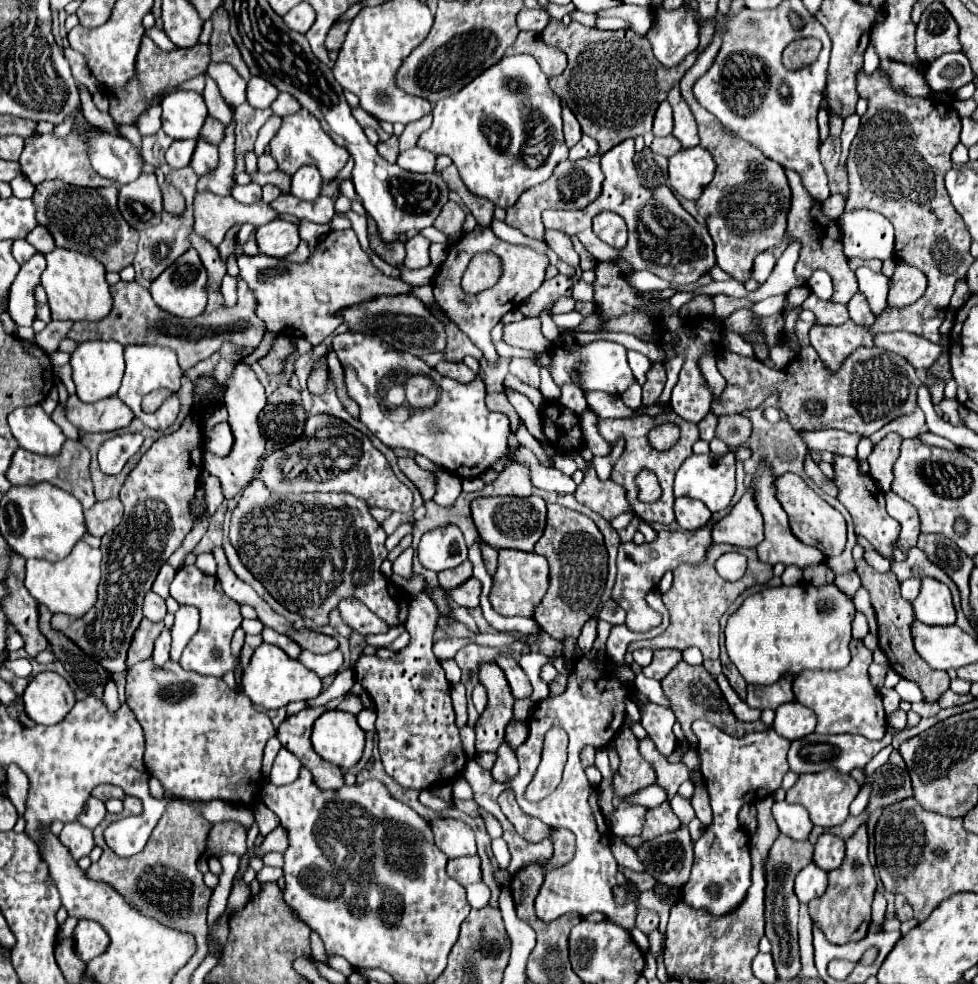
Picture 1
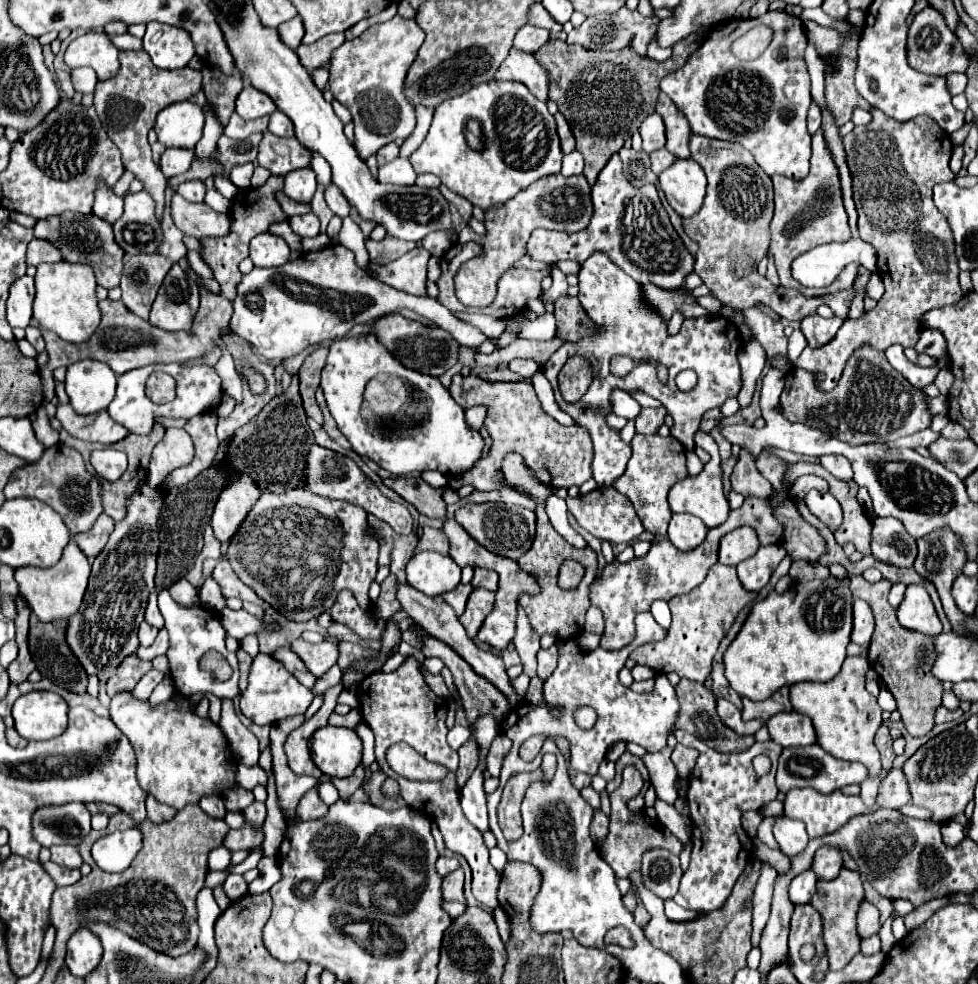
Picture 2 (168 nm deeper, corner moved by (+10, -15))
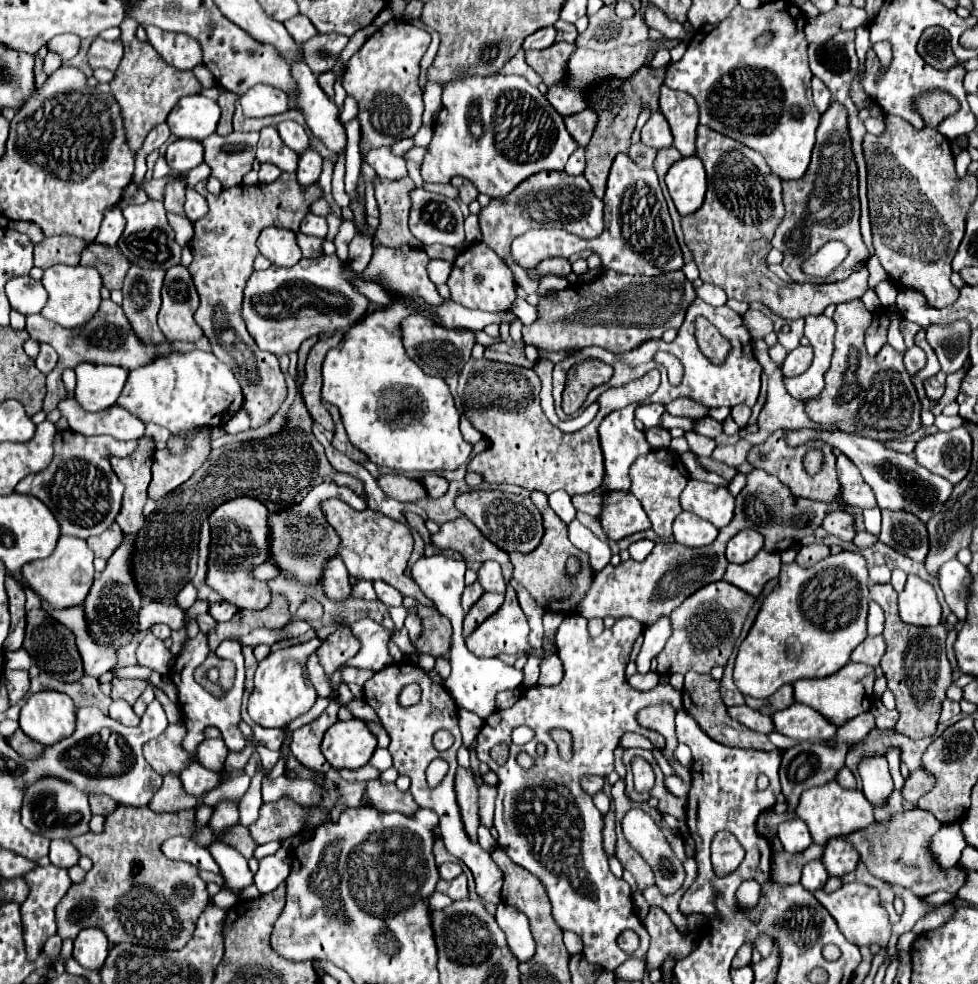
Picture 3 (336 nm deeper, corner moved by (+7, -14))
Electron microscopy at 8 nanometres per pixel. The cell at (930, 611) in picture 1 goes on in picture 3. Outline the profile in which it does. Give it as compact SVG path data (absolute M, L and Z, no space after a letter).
M909 576L905 590L899 594L899 614L905 624L937 626L941 624L941 606L933 586L919 576Z

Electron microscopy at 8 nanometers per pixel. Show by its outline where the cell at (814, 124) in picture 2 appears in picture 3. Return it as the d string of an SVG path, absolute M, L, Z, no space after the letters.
M813 78L813 102L815 102L819 114L825 114L827 108L831 106L829 90L825 88L825 84L823 84L819 78Z

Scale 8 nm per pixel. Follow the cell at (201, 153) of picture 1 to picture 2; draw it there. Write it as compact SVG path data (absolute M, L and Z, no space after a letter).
M186 181L176 189L176 193L180 193L190 203L202 203L206 195L206 187L202 181Z

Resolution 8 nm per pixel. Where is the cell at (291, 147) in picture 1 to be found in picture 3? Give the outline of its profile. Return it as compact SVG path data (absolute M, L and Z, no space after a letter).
M263 128L261 138L257 142L257 160L275 164L283 172L295 172L299 154L283 144L277 128Z

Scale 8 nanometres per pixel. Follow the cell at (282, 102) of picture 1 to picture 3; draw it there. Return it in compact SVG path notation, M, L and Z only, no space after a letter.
M283 120L283 122L279 122L277 130L281 134L281 140L291 150L295 150L297 154L301 154L301 152L305 152L305 150L311 148L311 140L309 140L305 128L301 124L297 124L295 120Z

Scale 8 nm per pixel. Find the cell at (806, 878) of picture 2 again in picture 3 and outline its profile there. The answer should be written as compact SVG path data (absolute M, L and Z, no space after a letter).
M813 860L813 862L805 864L805 868L803 868L801 886L803 886L805 890L809 890L809 892L815 892L815 890L819 890L819 888L825 886L827 878L829 878L829 876L827 876L827 870L825 870L825 866L821 864L821 860Z

